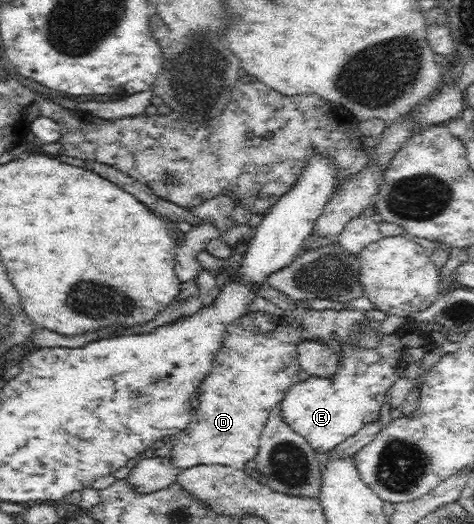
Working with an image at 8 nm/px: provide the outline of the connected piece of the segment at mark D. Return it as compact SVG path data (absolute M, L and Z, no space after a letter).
M247 312L245 315L242 315L239 319L236 319L230 327L227 328L226 334L223 336L223 341L221 342L220 350L216 353L216 358L214 359L214 364L212 370L204 378L204 382L200 384L198 388L198 398L200 398L200 408L198 408L198 416L196 416L196 426L191 429L185 429L180 432L177 436L174 436L171 440L172 443L172 465L178 469L186 469L190 467L196 467L198 465L223 465L232 467L232 469L243 469L248 464L253 464L250 460L256 459L258 455L258 438L262 434L264 428L266 427L266 420L272 412L274 406L281 404L282 399L285 397L285 394L296 384L300 382L298 379L298 372L301 371L301 366L298 358L297 346L306 339L306 333L301 328L296 328L290 325L290 320L288 320L283 315L281 316L272 316L267 312Z

